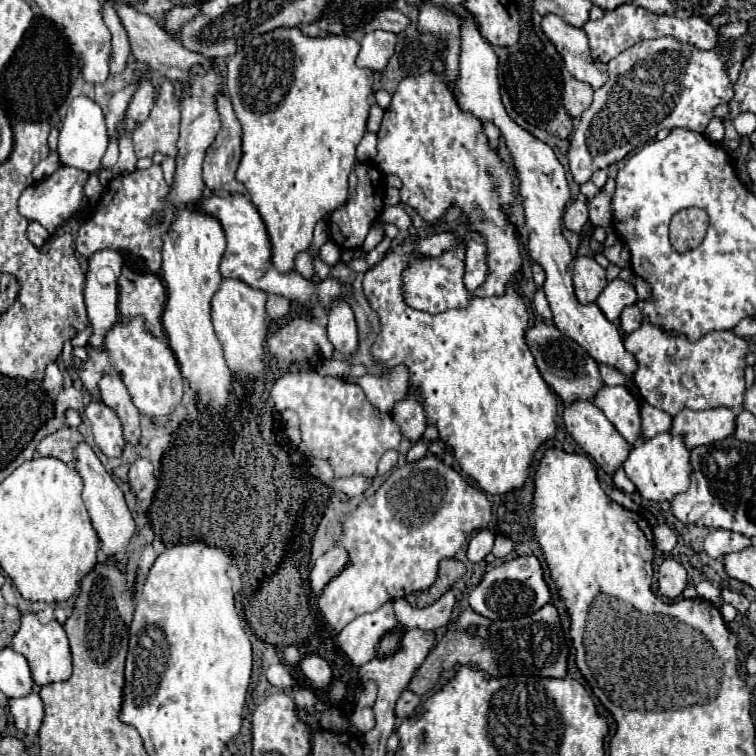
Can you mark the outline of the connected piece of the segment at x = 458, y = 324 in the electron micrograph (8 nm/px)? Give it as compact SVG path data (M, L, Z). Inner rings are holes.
M438 232L424 238L410 236L398 248L390 250L374 268L364 276L364 294L370 306L378 312L380 334L372 346L372 358L380 364L382 372L388 372L400 364L408 366L410 388L408 394L418 394L426 414L426 422L434 424L440 432L440 440L454 448L460 468L476 480L476 484L488 494L506 494L514 488L522 488L528 476L528 466L534 450L554 438L556 434L556 394L548 388L540 376L534 356L526 344L528 308L518 296L512 284L506 284L502 296L470 298L466 308L444 310L440 314L428 314L410 308L402 294L402 274L410 266L412 258L438 258L458 244L456 232Z

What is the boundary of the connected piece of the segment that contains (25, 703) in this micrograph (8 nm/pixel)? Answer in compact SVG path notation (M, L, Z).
M32 692L24 698L12 698L8 708L16 728L22 734L36 734L40 730L40 724L44 718L44 706L38 692Z

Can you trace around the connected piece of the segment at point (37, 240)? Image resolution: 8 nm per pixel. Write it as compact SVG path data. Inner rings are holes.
M30 222L28 224L28 240L36 246L36 248L40 248L46 240L48 240L48 232L46 232L46 228L42 228L38 222Z

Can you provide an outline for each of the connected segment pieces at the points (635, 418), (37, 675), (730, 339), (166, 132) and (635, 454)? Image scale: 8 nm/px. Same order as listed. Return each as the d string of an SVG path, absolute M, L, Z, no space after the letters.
M604 386L594 396L592 404L606 414L606 418L630 444L642 436L640 400L626 386Z
M36 612L30 614L22 614L20 620L20 630L14 634L12 638L12 646L16 652L20 652L32 670L32 678L38 686L42 684L52 684L58 680L68 680L70 672L72 672L72 658L70 658L70 646L68 646L68 638L64 632L64 626L56 620L42 624L36 616Z
M644 322L638 330L626 336L626 350L638 358L638 372L634 376L636 388L642 400L676 416L684 408L706 410L716 406L742 410L744 402L744 368L748 342L734 334L734 330L710 332L704 338L690 342L684 336L668 336L650 322Z
M164 82L158 90L156 104L144 124L132 134L134 152L138 158L152 156L156 150L168 156L176 156L176 140L180 128L180 100L170 82Z
M662 432L650 440L644 440L640 446L634 446L624 462L624 470L644 500L672 500L690 486L690 450L686 448L682 434L674 436L670 432Z

